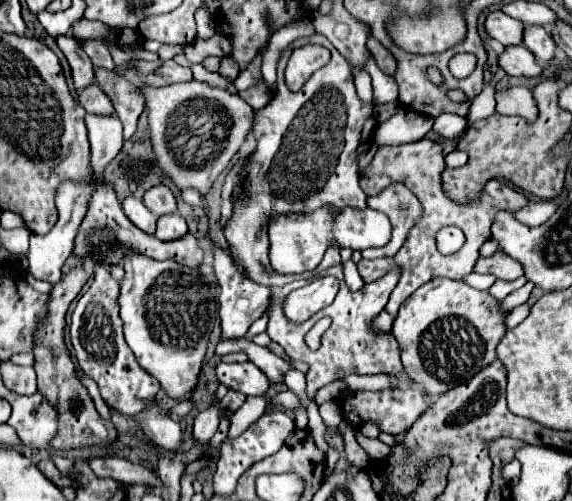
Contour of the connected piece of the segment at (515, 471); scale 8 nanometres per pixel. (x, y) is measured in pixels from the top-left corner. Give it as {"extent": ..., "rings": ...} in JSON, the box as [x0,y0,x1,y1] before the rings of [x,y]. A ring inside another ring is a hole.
{"extent":[503,459,521,485],"rings":[[[513,459],[509,465],[503,467],[503,477],[509,485],[515,485],[521,477],[521,463],[517,463],[517,459]]]}

